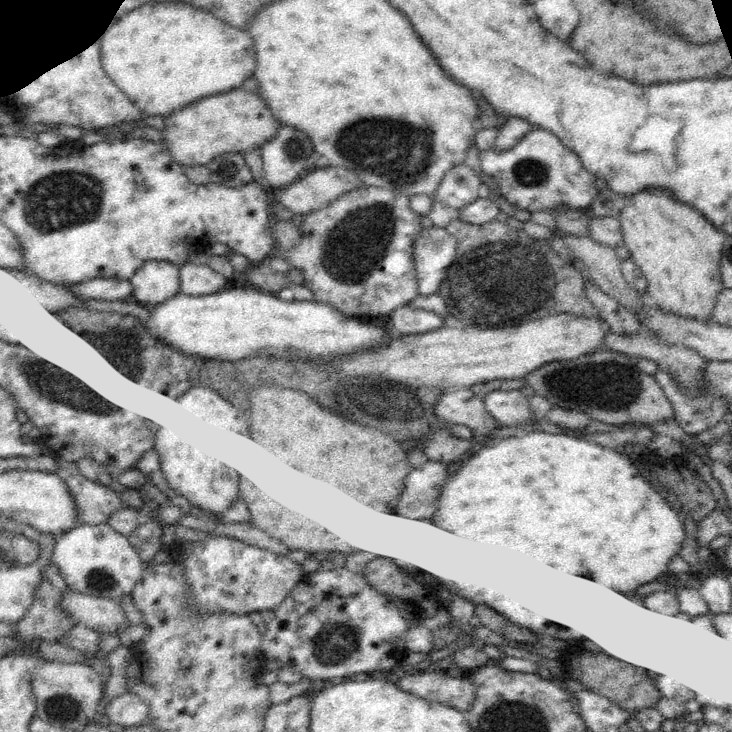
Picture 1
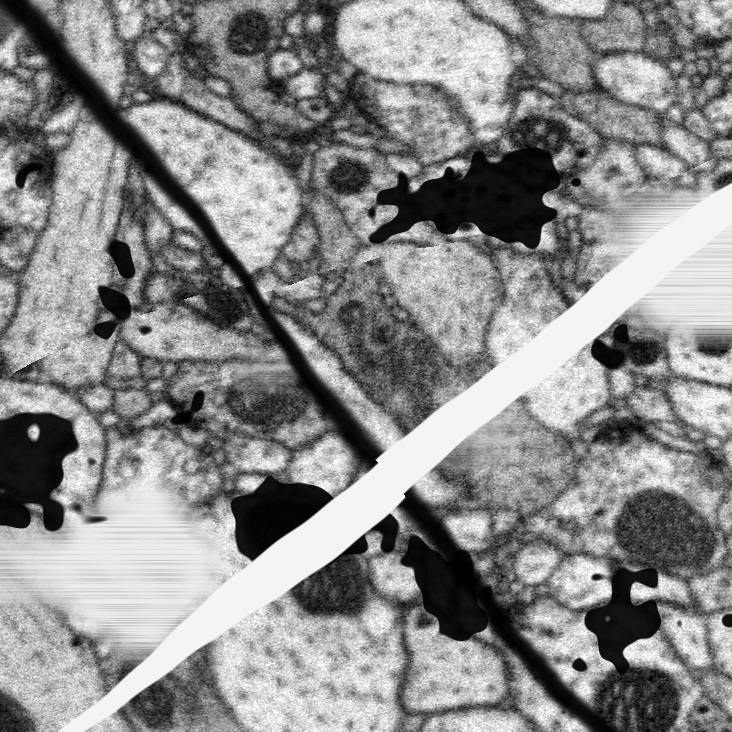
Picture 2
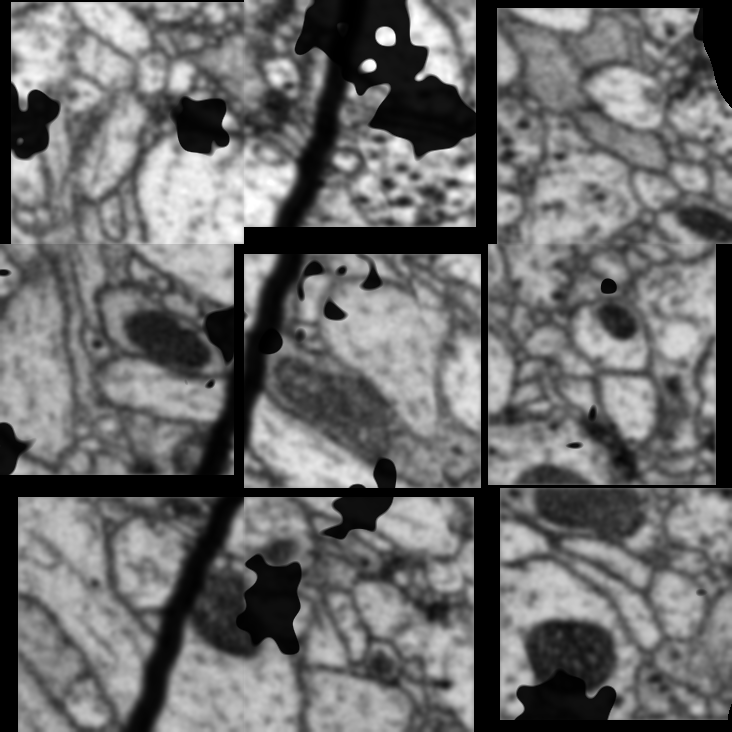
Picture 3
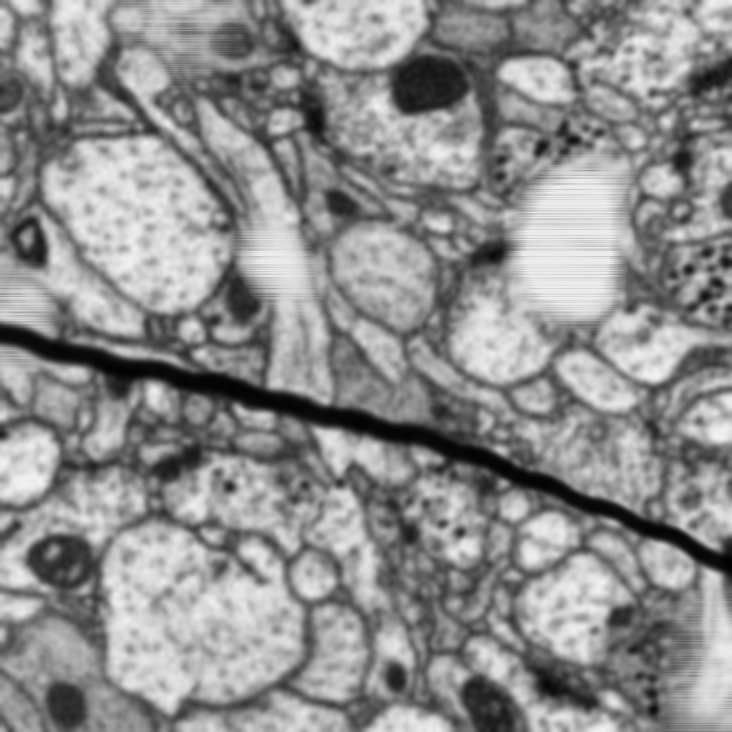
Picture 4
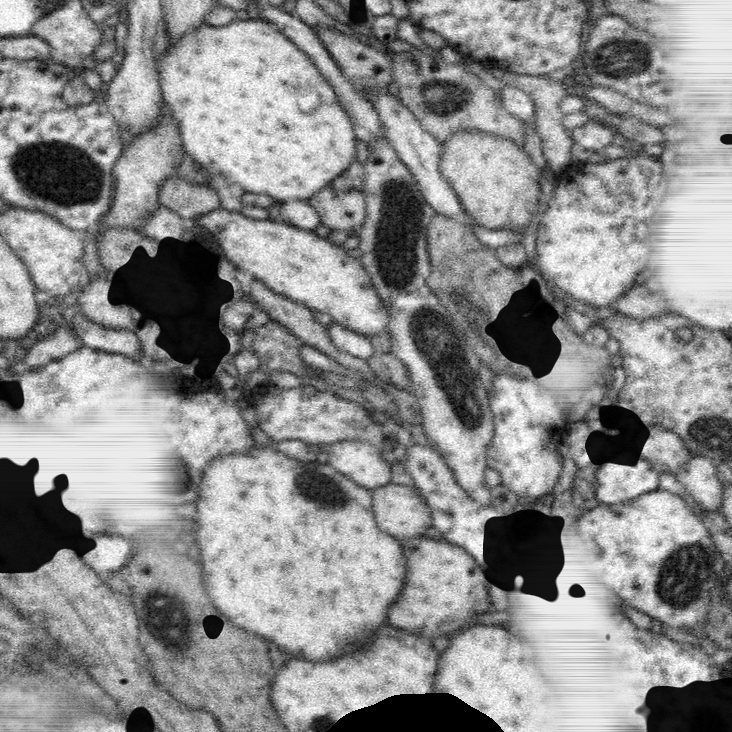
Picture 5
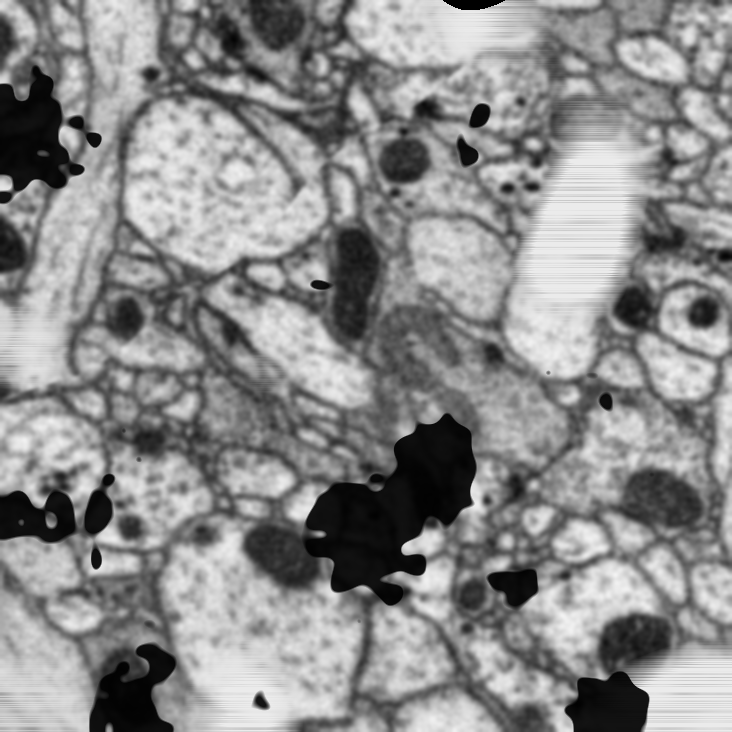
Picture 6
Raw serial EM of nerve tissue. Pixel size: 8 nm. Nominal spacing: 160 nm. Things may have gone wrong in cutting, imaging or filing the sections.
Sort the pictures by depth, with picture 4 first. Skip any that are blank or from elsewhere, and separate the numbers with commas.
4, 5, 6, 2, 3, 1

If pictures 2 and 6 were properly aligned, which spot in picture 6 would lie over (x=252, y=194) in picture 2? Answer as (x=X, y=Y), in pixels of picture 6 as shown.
(x=276, y=200)

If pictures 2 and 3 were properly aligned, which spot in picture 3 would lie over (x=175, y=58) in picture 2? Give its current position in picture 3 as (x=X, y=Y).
(x=209, y=82)

